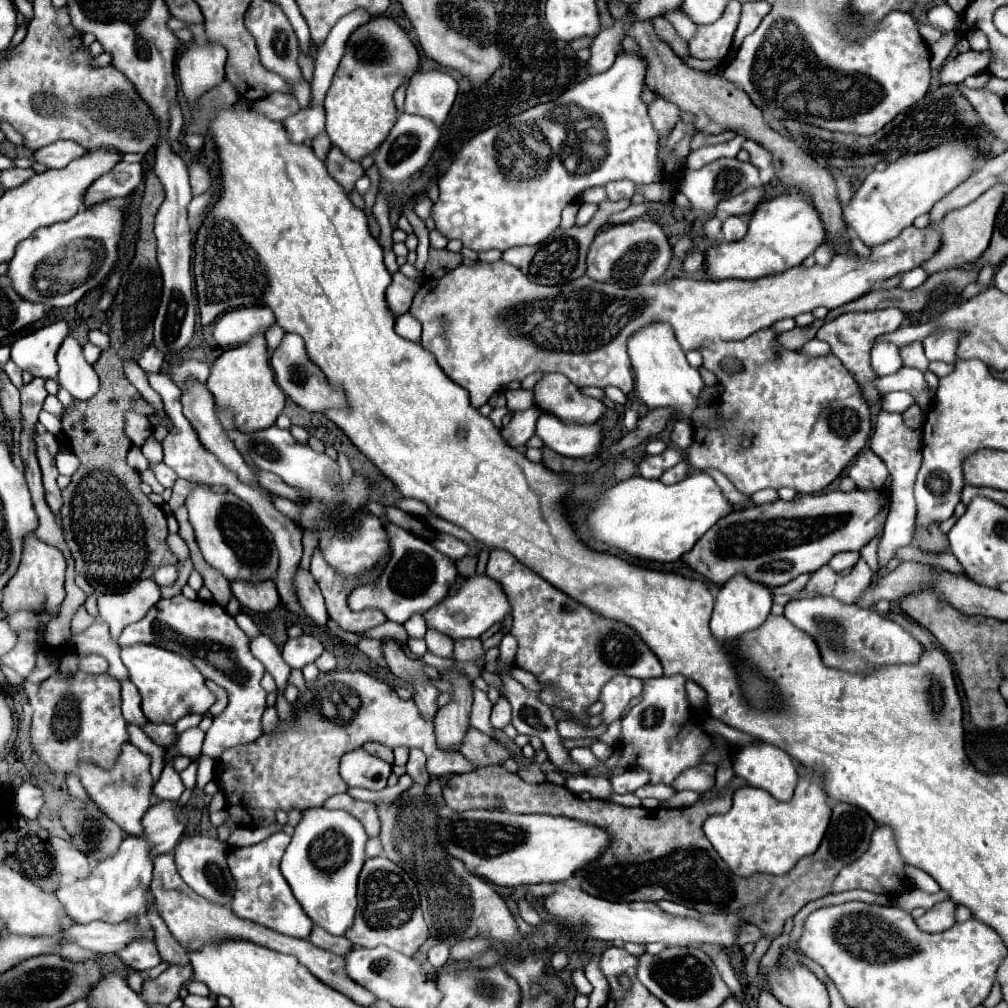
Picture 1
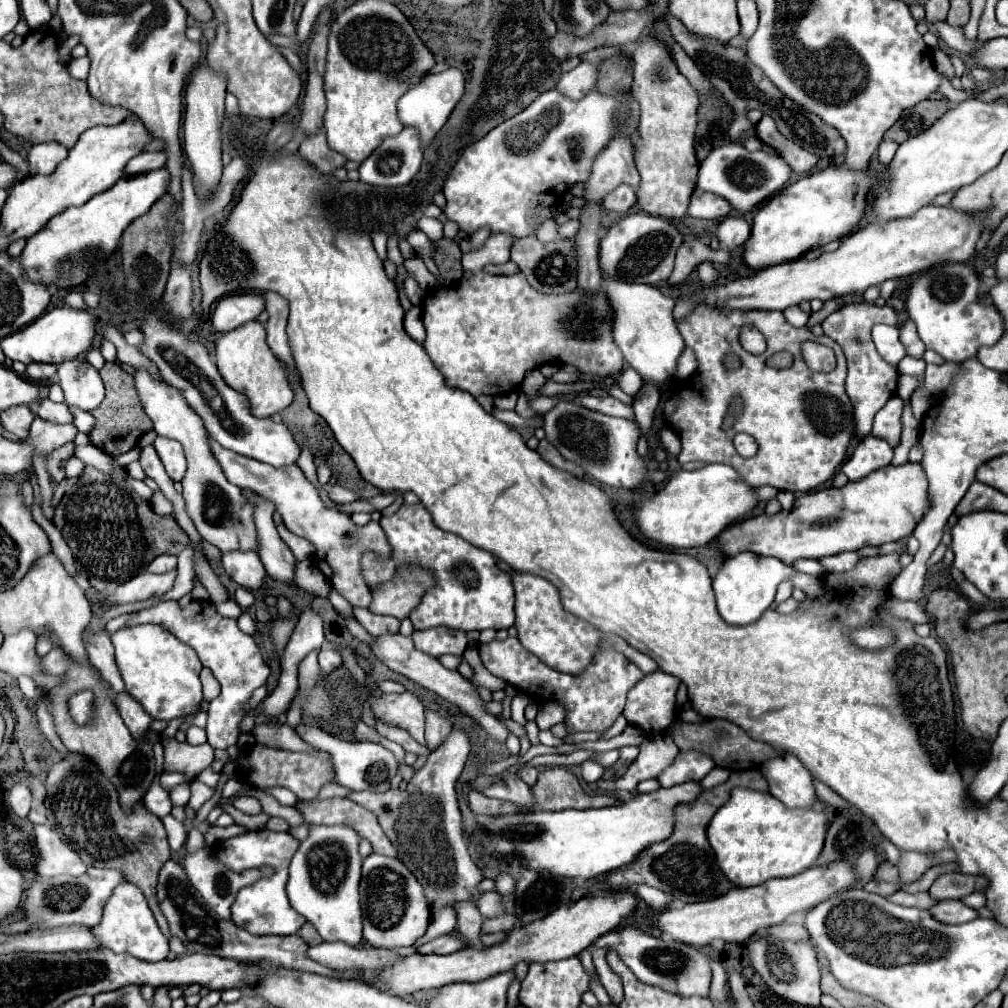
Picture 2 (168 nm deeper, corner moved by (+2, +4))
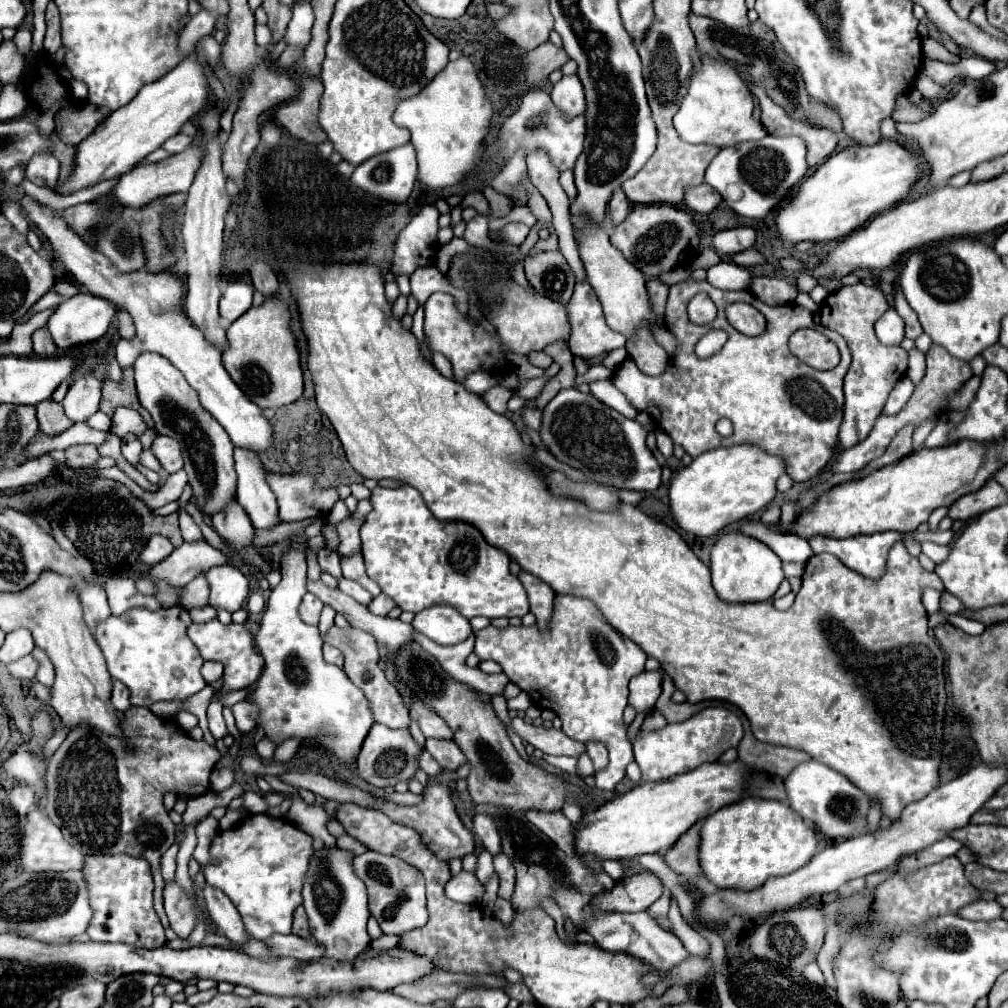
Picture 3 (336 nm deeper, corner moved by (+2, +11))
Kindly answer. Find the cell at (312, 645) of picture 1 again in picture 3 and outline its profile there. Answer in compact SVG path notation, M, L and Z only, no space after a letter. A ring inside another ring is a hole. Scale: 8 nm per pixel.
M305 594L303 596L303 602L299 606L299 616L305 624L313 624L317 626L319 624L319 614L321 614L321 608L323 608L323 602L319 598L315 598L313 594Z

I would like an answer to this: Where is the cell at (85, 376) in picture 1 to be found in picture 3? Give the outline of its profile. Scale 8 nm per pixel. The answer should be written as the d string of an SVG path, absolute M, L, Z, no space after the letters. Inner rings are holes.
M87 374L69 386L69 392L61 404L69 420L85 422L99 410L99 400L101 400L101 382L95 376Z

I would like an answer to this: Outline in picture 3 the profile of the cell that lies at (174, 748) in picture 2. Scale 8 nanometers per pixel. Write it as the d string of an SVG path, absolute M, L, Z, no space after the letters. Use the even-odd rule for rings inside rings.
M135 708L125 712L125 718L119 722L121 734L111 736L93 726L79 724L75 726L65 742L51 756L45 782L47 782L47 806L45 812L55 826L61 828L65 840L73 844L83 854L129 854L135 858L145 858L153 868L155 880L155 912L159 914L161 924L167 928L169 920L163 910L163 878L159 860L165 850L175 842L175 824L169 818L169 812L163 806L163 796L167 792L181 794L183 798L195 798L209 792L209 776L221 752L215 744L205 740L193 740L175 718L155 716L149 708Z

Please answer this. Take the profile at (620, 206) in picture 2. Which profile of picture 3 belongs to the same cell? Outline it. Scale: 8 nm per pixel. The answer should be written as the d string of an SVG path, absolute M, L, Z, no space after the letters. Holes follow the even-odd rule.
M617 190L617 192L613 194L613 198L609 200L609 216L611 216L611 220L613 220L615 226L621 224L621 222L627 218L629 208L631 208L631 204L629 204L627 196L625 196L621 190Z

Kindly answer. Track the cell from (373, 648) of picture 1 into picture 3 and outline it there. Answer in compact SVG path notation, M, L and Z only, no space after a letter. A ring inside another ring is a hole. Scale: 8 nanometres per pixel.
M321 548L319 550L319 564L323 572L329 572L331 576L335 576L337 580L343 576L341 574L341 560L339 560L339 552L329 550L329 548Z

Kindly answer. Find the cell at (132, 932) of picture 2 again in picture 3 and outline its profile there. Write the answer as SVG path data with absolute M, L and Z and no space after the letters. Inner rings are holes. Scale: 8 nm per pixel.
M127 854L85 856L85 864L81 872L87 882L89 902L93 910L93 918L87 928L91 940L123 942L147 950L165 946L167 938L153 910L153 874L147 860L133 858Z

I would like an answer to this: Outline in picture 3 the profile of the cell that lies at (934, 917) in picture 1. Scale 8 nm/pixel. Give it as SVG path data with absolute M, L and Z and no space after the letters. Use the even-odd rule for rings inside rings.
M979 900L975 904L965 906L959 916L965 920L997 920L1003 914L1003 906L999 902L987 902L987 900Z

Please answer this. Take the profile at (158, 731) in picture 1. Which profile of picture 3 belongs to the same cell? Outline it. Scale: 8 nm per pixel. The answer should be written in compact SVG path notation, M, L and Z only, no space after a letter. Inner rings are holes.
M113 680L111 702L113 702L113 706L115 706L117 710L121 710L121 712L125 712L125 710L131 706L131 702L129 702L129 690L127 690L127 686L123 686L119 680Z

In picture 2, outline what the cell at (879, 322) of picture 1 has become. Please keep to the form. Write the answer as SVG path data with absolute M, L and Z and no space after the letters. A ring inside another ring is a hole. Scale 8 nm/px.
M849 303L843 305L841 309L837 309L835 313L831 313L823 323L823 333L827 337L831 337L833 341L837 341L847 357L847 395L853 401L853 413L855 413L855 423L857 423L857 435L865 437L871 433L871 425L873 425L873 417L875 413L895 395L897 389L897 367L887 365L873 341L871 341L871 329L877 323L885 323L885 325L897 325L897 313L895 309L891 309L889 305L869 305L869 303Z

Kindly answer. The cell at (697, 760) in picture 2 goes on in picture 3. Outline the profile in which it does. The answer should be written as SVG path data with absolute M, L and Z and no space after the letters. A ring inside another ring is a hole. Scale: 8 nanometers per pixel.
M709 706L697 712L693 718L667 724L661 730L653 730L653 732L639 730L633 740L633 754L635 754L635 762L641 768L641 782L665 780L681 772L689 772L705 762L717 762L719 756L731 746L737 746L741 738L743 738L741 720L737 718L735 712L723 706Z

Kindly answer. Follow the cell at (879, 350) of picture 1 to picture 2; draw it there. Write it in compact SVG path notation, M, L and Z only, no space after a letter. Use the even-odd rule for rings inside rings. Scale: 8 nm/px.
M875 325L873 327L873 343L875 343L879 355L889 365L897 365L905 357L905 347L899 341L899 327Z

